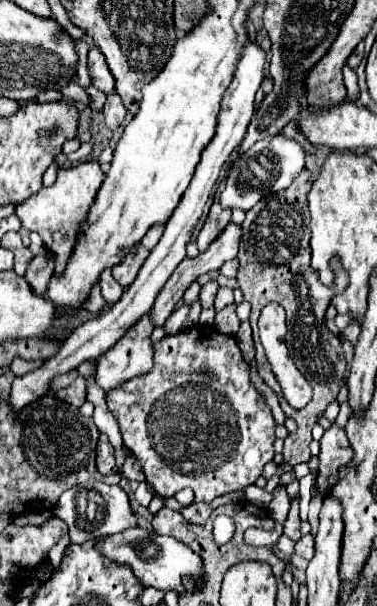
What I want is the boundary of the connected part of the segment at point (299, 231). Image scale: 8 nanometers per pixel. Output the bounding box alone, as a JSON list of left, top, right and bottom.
[238,170,346,464]

